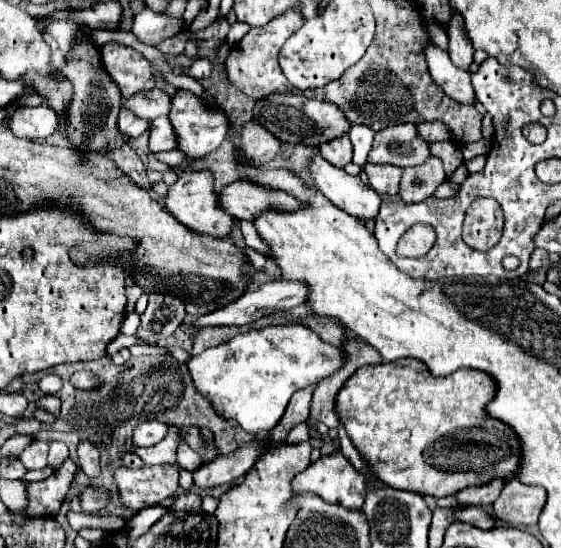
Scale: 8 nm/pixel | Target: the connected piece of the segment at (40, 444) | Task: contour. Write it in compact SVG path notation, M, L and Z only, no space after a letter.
M33 440L31 444L25 446L25 450L19 456L21 464L27 470L37 470L37 468L45 468L47 466L47 442L43 440Z

